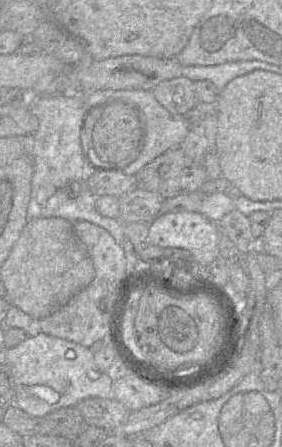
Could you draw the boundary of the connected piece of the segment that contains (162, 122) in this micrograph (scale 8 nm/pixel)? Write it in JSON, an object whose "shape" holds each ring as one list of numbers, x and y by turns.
{"shape":[[132,89,132,90,99,90,86,95,85,103,88,109,93,109,104,103,111,101,124,102,135,108,141,116,144,126,144,139,142,149,135,161,128,167,122,169,127,175,136,175,145,165,152,162,155,158,162,155,166,151,180,147,188,132,190,131,184,116,172,114,163,107,155,98,152,90]]}

